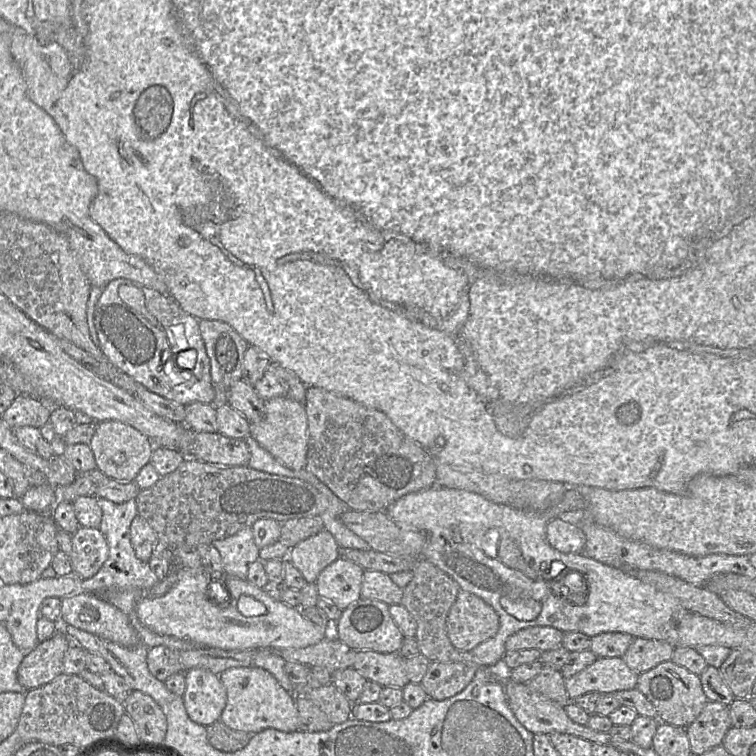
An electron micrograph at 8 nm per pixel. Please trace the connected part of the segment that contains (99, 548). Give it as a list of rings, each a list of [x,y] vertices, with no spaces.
[[[80,527],[73,535],[72,573],[82,580],[99,572],[109,557],[109,545],[99,528]]]

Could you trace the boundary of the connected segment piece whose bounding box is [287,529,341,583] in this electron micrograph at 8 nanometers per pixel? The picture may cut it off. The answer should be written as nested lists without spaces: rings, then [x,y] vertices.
[[[322,530],[294,546],[288,553],[290,561],[307,583],[315,583],[320,573],[339,559],[341,549],[327,530]]]

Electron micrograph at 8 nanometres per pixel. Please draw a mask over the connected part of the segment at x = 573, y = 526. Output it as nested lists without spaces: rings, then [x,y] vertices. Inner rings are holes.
[[[556,518],[546,526],[549,544],[562,553],[582,554],[586,538],[573,519]]]

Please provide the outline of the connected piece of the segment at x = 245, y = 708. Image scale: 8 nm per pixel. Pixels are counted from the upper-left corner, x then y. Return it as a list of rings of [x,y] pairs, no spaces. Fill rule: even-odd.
[[[255,666],[230,668],[223,671],[219,677],[227,694],[220,721],[229,728],[251,734],[268,728],[282,732],[299,730],[295,696],[287,692],[267,670]]]

